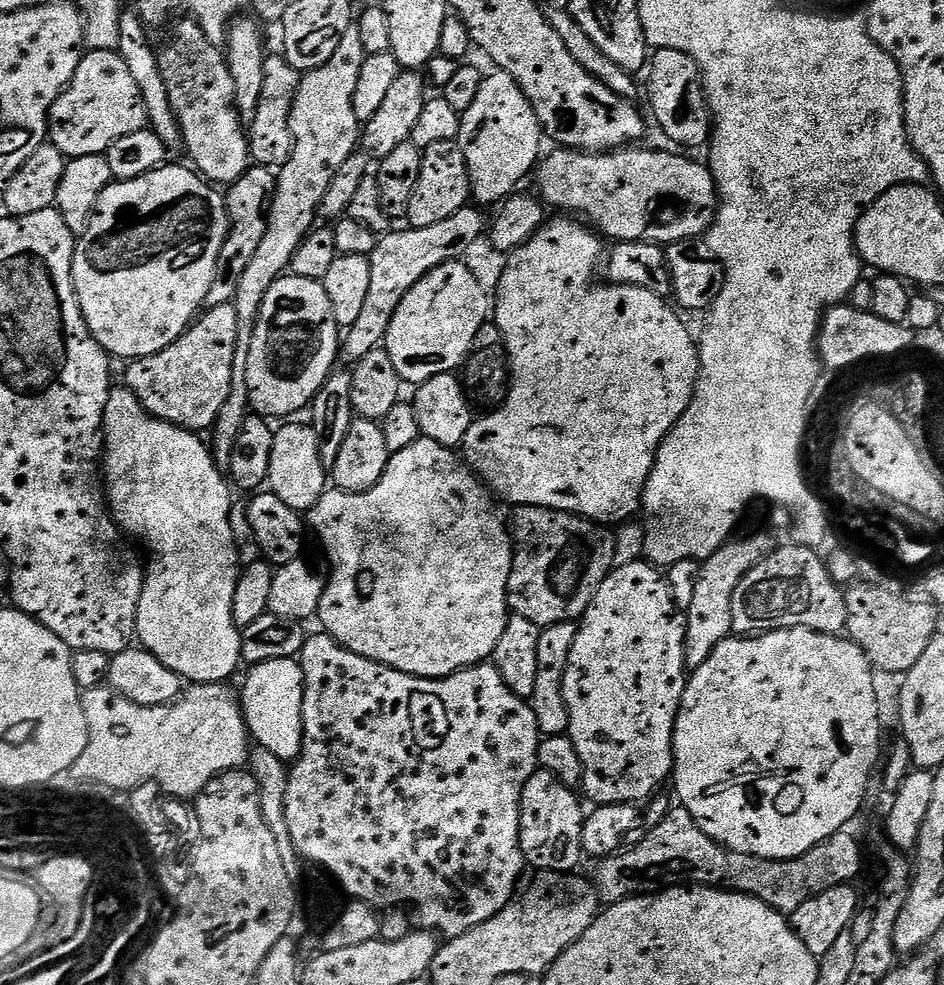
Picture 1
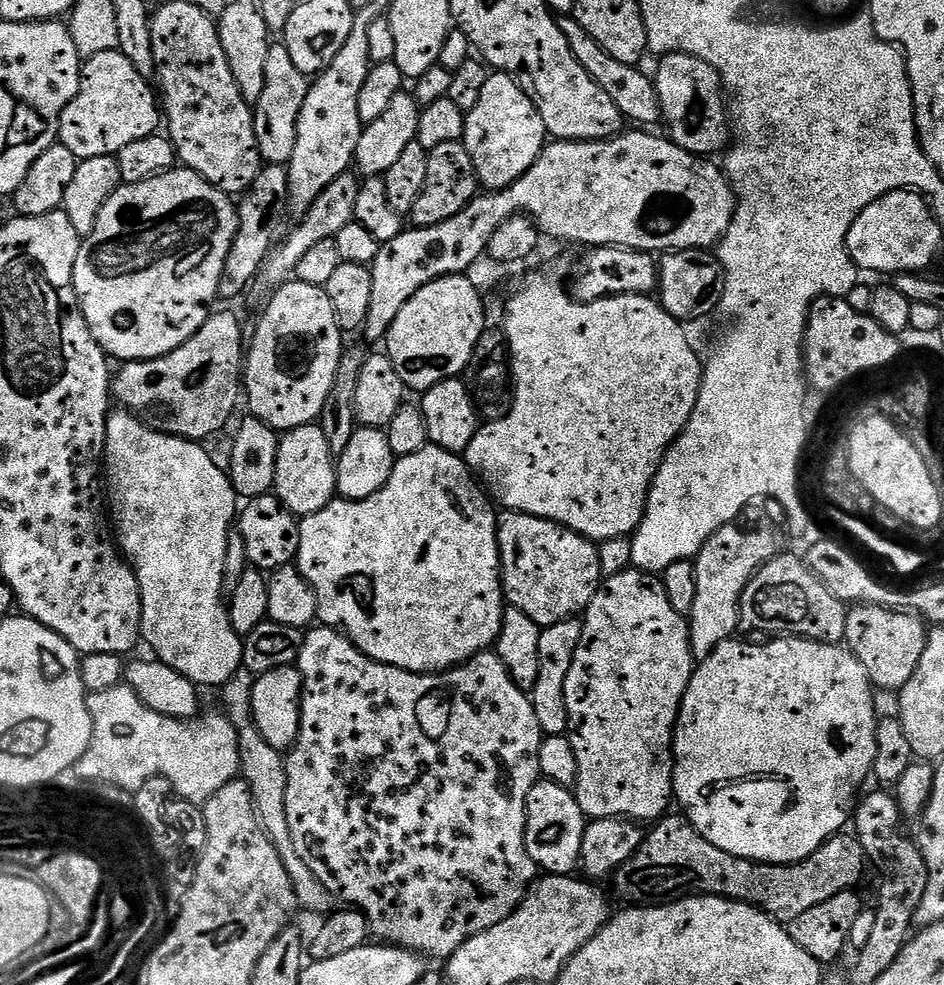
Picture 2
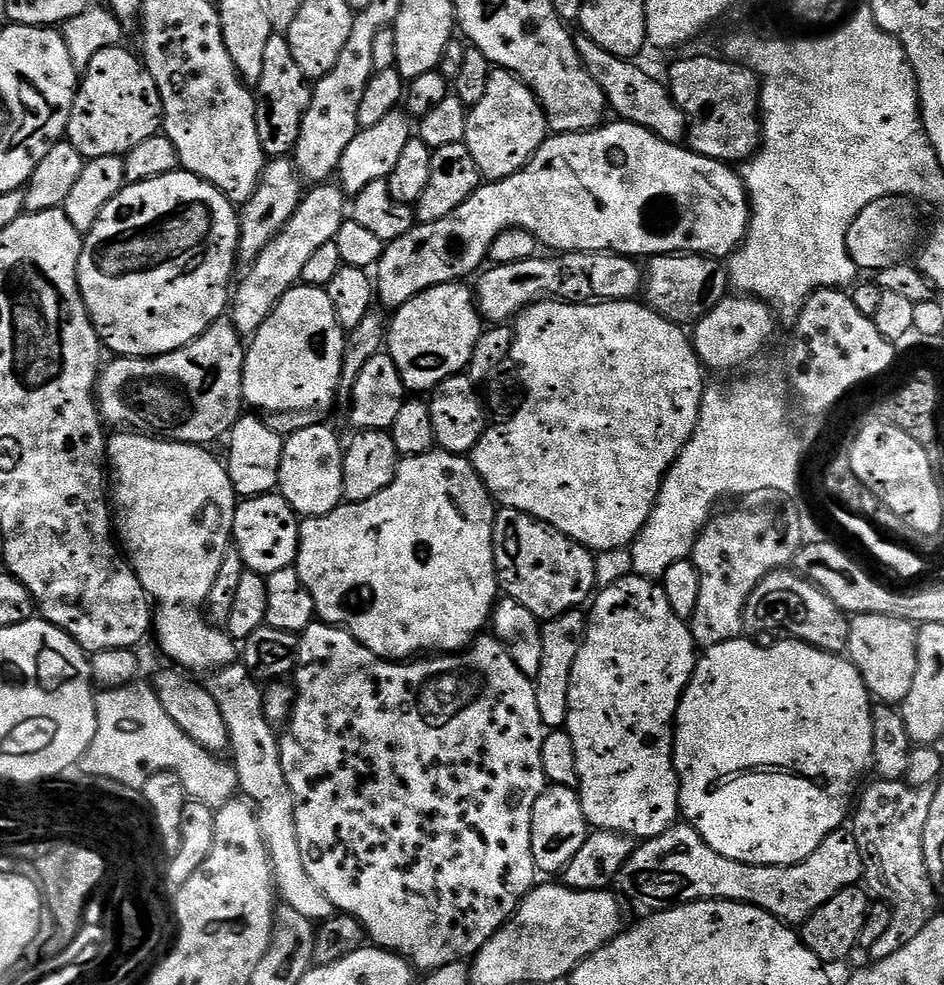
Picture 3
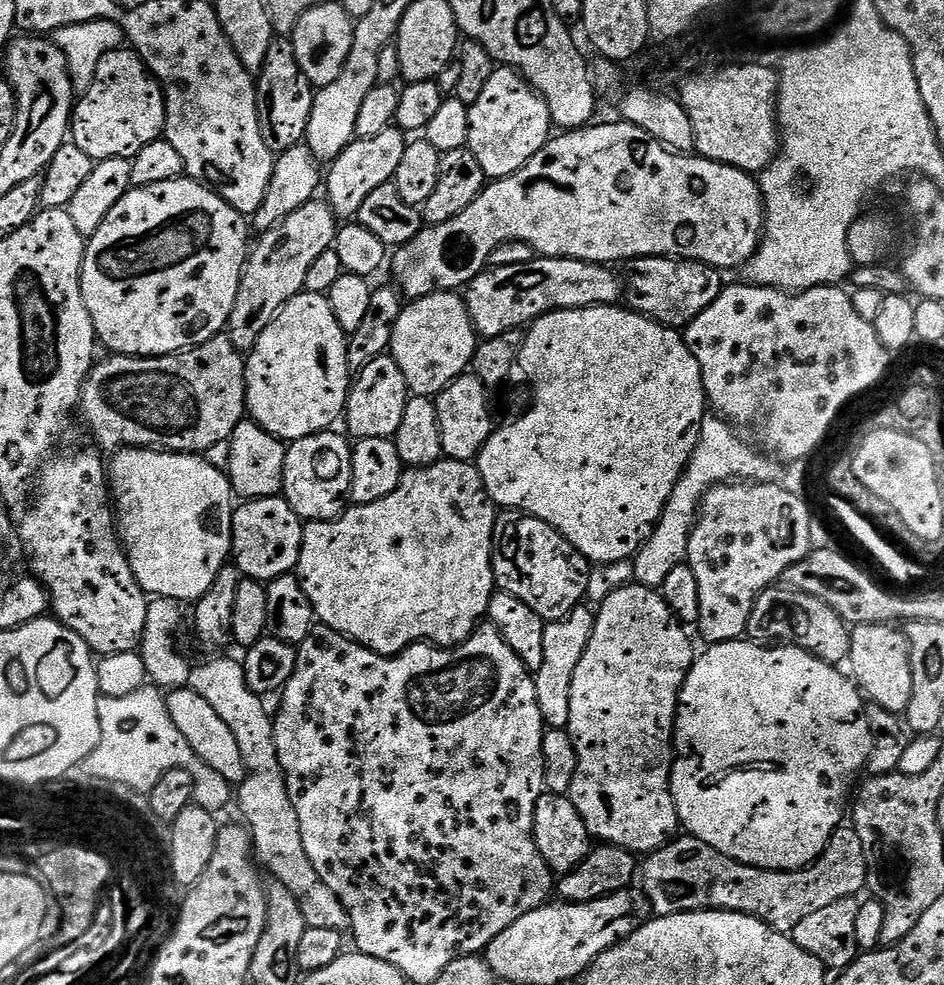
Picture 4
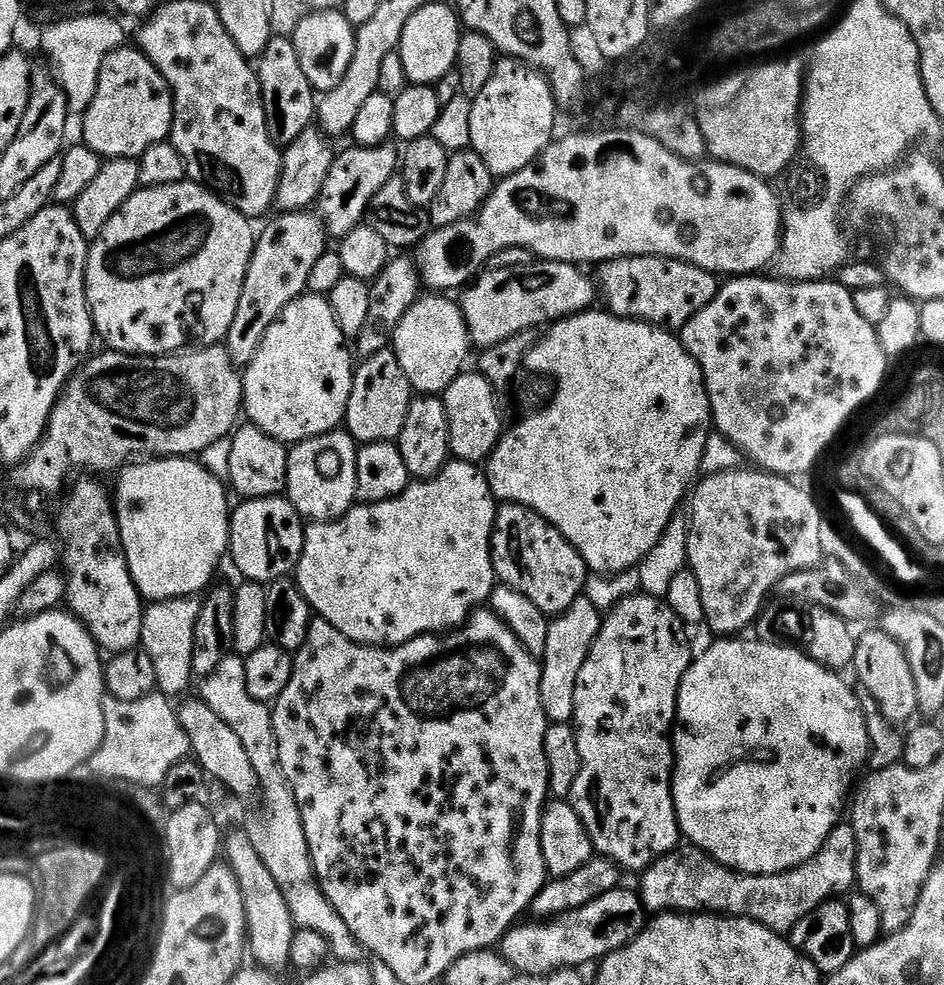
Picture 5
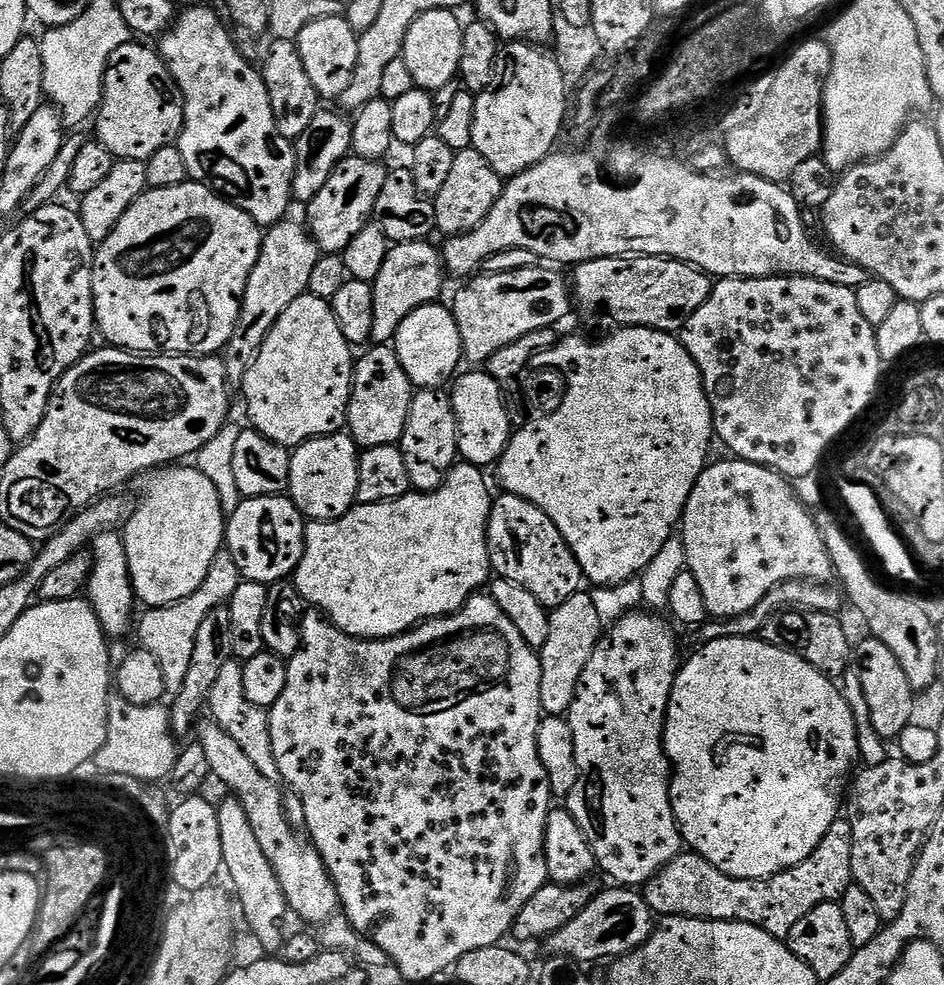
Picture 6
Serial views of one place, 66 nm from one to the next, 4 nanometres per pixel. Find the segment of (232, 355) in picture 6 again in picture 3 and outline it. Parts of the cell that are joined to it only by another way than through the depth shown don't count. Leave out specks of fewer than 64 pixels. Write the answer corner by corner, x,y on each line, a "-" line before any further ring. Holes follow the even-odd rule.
325,182
309,187
303,193
298,210
282,226
282,230
258,254
254,263
247,265
244,281
235,285
230,296
230,322
236,327
241,337
251,338
270,318
274,306
300,280
306,262
326,242
336,239
338,230
342,230
350,212
350,200
343,188
336,182
-
309,191
309,192
308,192
-
240,284
240,285
239,285

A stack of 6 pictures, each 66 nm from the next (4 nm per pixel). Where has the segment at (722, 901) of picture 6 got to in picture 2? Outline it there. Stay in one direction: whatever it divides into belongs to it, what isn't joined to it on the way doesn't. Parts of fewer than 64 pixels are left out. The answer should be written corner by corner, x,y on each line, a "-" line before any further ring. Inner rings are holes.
668,814
655,825
652,833
641,839
640,847
632,853
625,864
620,865
614,873
616,888
622,895
636,906
652,906
665,899
664,891
672,894
703,894
706,896
725,896
728,900
740,900
743,904
752,904
767,912
773,920
790,922
794,918
806,914
813,906
826,902
826,898
834,898
834,894
855,889
856,883
866,872
866,857
860,841
855,835
837,834
831,836
814,854
797,864
769,864
755,860
743,860
734,854
726,854
726,850
718,850
702,834
696,832
696,827
683,814
672,816

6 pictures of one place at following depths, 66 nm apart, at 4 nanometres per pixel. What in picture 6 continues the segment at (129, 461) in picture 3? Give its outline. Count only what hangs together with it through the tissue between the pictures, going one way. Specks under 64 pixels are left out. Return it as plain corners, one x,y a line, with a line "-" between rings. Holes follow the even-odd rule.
164,466
145,475
144,485
140,488
144,497
137,508
135,505
131,509
122,525
132,590
136,593
137,601
141,605
144,603
145,609
161,608
194,594
194,590
202,586
214,558
225,547
226,513
220,505
218,490
214,490
214,482
210,482
210,478
206,478
206,474
194,466
180,467
184,466

